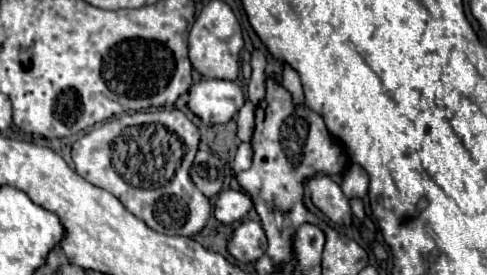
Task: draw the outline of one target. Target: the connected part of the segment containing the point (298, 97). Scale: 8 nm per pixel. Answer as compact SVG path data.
M284 65L284 85L286 85L286 89L290 91L294 103L296 103L296 105L302 105L302 103L304 103L304 93L302 93L300 77L298 77L298 73L292 71L288 65Z

